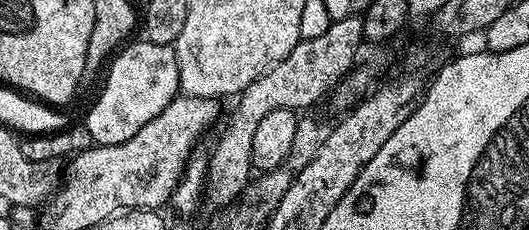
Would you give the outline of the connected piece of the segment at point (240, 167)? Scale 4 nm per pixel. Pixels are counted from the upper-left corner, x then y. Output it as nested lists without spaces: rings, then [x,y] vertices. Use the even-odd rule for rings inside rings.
[[[350,16],[340,20],[330,21],[320,36],[308,35],[300,39],[299,45],[273,70],[269,70],[257,82],[253,82],[239,93],[234,101],[235,109],[215,144],[215,150],[207,161],[207,177],[205,200],[208,204],[234,205],[243,192],[243,187],[252,179],[253,169],[253,133],[257,126],[269,114],[269,110],[281,110],[282,108],[294,108],[296,110],[311,110],[311,107],[330,93],[332,89],[347,75],[356,63],[355,55],[359,47],[364,47],[363,22],[359,16]]]

